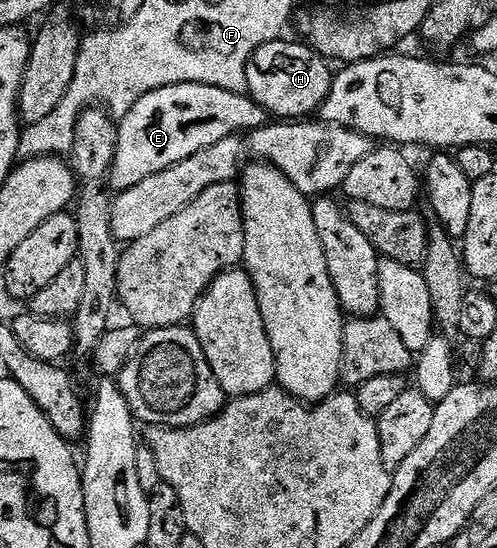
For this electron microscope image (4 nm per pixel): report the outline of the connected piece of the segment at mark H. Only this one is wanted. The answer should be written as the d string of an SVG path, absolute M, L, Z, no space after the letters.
M299 40L287 41L267 42L253 52L247 65L246 93L268 115L276 114L274 117L279 120L299 120L322 107L331 90L333 70L328 59L310 46Z

